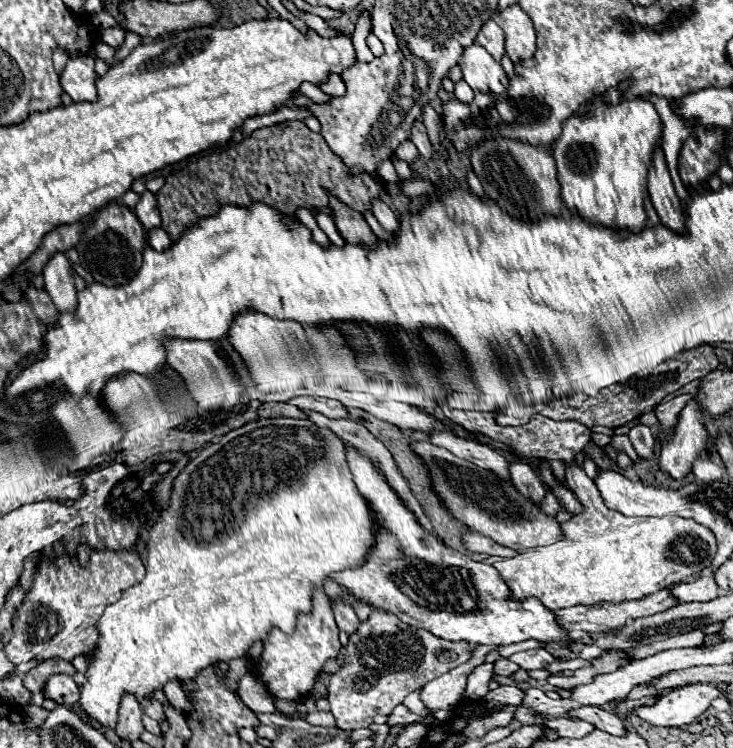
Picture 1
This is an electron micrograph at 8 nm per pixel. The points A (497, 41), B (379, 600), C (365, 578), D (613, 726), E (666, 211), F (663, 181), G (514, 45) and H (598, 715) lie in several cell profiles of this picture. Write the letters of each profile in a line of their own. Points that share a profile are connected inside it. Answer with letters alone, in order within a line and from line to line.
A
B C
D H
E F
G

